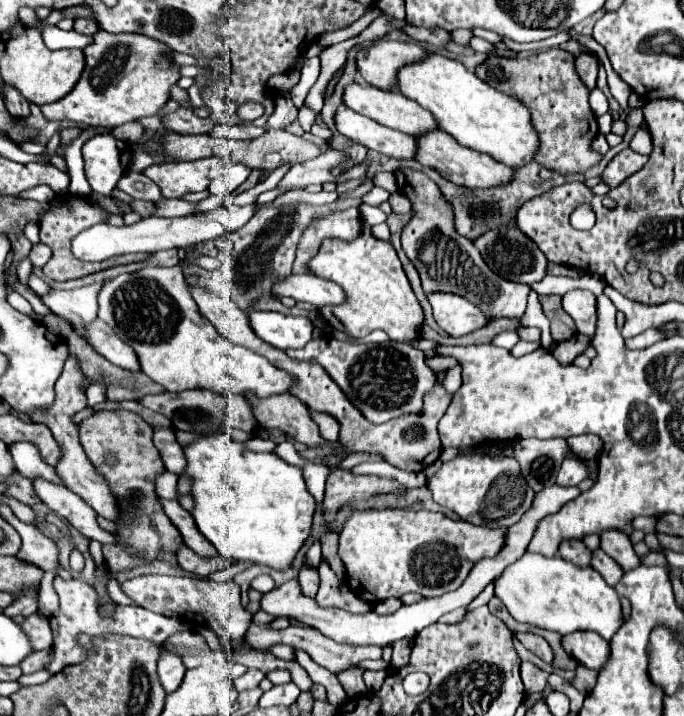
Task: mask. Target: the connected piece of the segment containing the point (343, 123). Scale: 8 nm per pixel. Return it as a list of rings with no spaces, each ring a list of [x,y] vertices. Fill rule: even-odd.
[[[347,106],[337,108],[335,126],[351,142],[363,144],[365,148],[373,148],[377,152],[383,152],[395,158],[409,158],[409,160],[415,158],[417,146],[413,136],[397,132],[383,124],[377,124],[375,120],[361,116],[359,112],[353,112]]]

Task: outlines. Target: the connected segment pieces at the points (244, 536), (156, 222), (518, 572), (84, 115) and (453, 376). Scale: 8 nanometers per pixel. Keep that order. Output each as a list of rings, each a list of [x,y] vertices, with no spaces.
[[[227,432],[201,436],[185,446],[183,452],[187,460],[183,474],[191,478],[189,494],[195,502],[191,514],[199,532],[227,560],[249,560],[255,564],[285,570],[311,532],[311,518],[315,510],[315,500],[307,492],[301,470],[283,462],[277,454],[257,454],[247,450],[245,444],[235,442]]]
[[[255,204],[249,206],[237,206],[237,208],[217,208],[209,214],[189,214],[181,218],[143,218],[133,226],[111,226],[107,222],[95,224],[81,234],[77,234],[71,242],[73,254],[79,260],[85,262],[101,262],[111,256],[127,254],[127,252],[157,252],[157,250],[169,250],[169,248],[189,248],[199,242],[221,238],[237,228],[241,228],[255,212]]]
[[[525,552],[517,562],[509,564],[493,584],[495,596],[507,606],[515,620],[553,630],[561,636],[577,630],[593,630],[609,642],[623,624],[615,588],[605,584],[591,566],[581,568],[569,564],[561,556],[547,558],[535,552]]]
[[[99,30],[93,34],[93,42],[83,48],[83,54],[85,68],[77,86],[61,100],[43,104],[45,118],[115,128],[143,116],[159,114],[169,100],[169,88],[181,78],[179,66],[171,60],[171,48],[137,32],[107,34]]]
[[[457,364],[457,366],[451,368],[451,370],[447,370],[447,378],[445,378],[443,386],[445,386],[447,392],[451,392],[451,394],[459,390],[459,386],[461,386],[461,364]]]

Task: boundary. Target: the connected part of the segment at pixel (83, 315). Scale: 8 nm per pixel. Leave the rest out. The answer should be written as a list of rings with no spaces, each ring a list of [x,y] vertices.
[[[95,282],[77,290],[49,290],[49,294],[41,296],[41,302],[61,314],[63,318],[71,320],[73,324],[83,324],[97,318],[97,292],[101,290],[103,282]]]

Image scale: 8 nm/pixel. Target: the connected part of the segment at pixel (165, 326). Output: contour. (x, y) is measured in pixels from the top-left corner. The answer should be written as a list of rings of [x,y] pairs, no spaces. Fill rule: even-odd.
[[[151,266],[109,280],[99,292],[99,318],[137,352],[141,372],[169,392],[207,388],[221,396],[243,396],[251,390],[259,398],[267,398],[283,394],[293,386],[293,378],[287,372],[275,368],[249,348],[229,344],[199,314],[181,266],[169,270]]]

